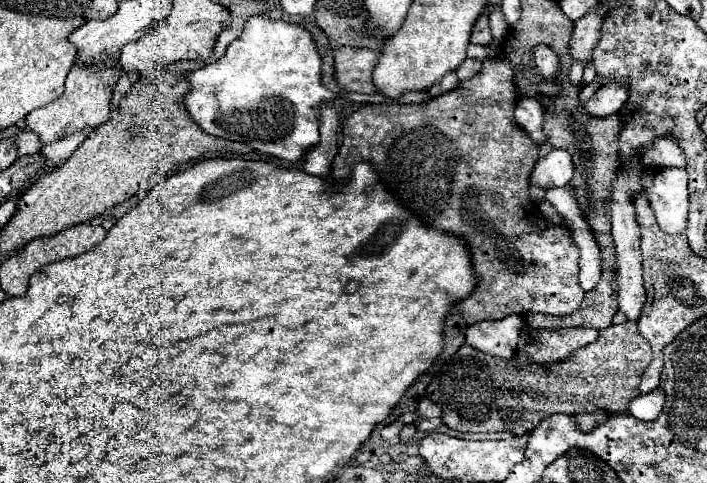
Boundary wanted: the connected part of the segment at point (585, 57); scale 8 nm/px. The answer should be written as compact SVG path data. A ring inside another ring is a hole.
M599 8L599 12L587 12L587 16L579 18L575 22L575 30L573 30L573 38L571 38L571 56L575 60L583 60L583 62L591 62L591 54L595 44L599 42L599 30L603 24L605 16L603 16L603 8Z

